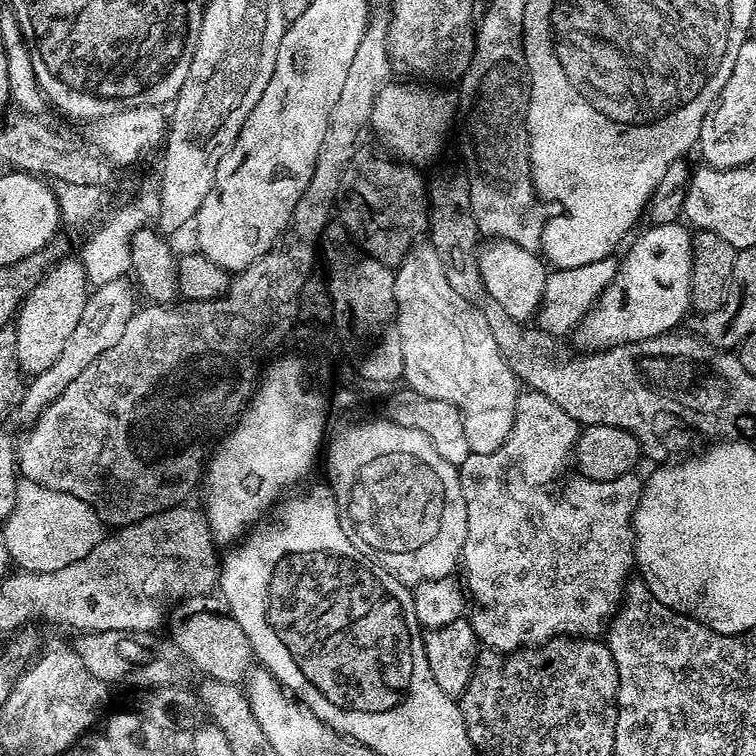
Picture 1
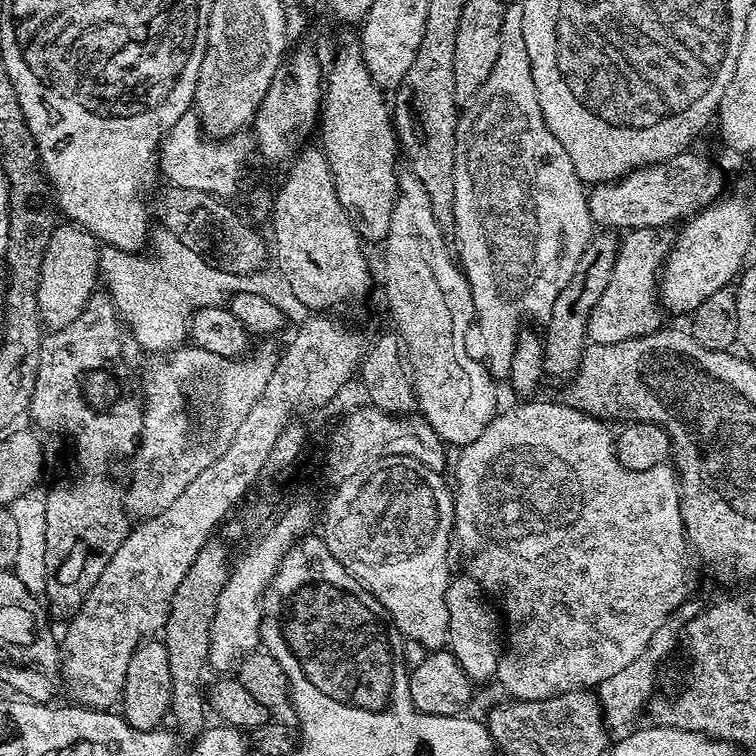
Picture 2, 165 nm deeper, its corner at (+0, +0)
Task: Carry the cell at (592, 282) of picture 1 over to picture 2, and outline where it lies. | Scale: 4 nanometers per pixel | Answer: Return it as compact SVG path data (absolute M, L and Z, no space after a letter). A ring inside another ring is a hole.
M634 228L623 233L610 286L602 290L602 298L598 298L588 319L587 339L591 343L617 344L656 331L658 324L652 319L656 316L656 304L658 308L658 281L673 241L668 234L658 228Z

